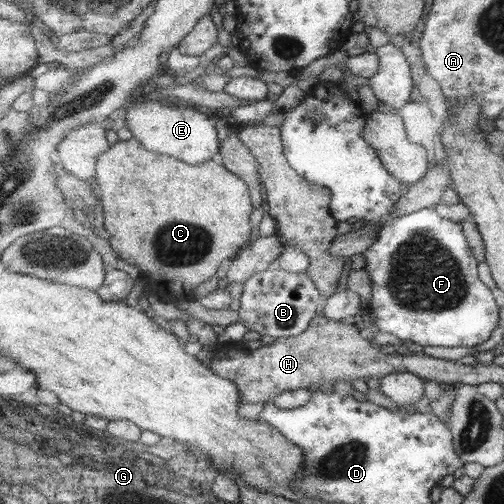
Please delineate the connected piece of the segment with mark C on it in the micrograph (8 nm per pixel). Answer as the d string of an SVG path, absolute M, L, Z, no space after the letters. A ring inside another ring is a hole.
M133 136L114 144L99 158L97 184L105 204L105 228L111 234L109 242L113 250L119 258L145 270L148 280L173 282L179 278L183 288L197 288L215 277L217 270L226 267L252 240L251 218L255 206L249 185L219 159L189 166L173 156L147 150Z

